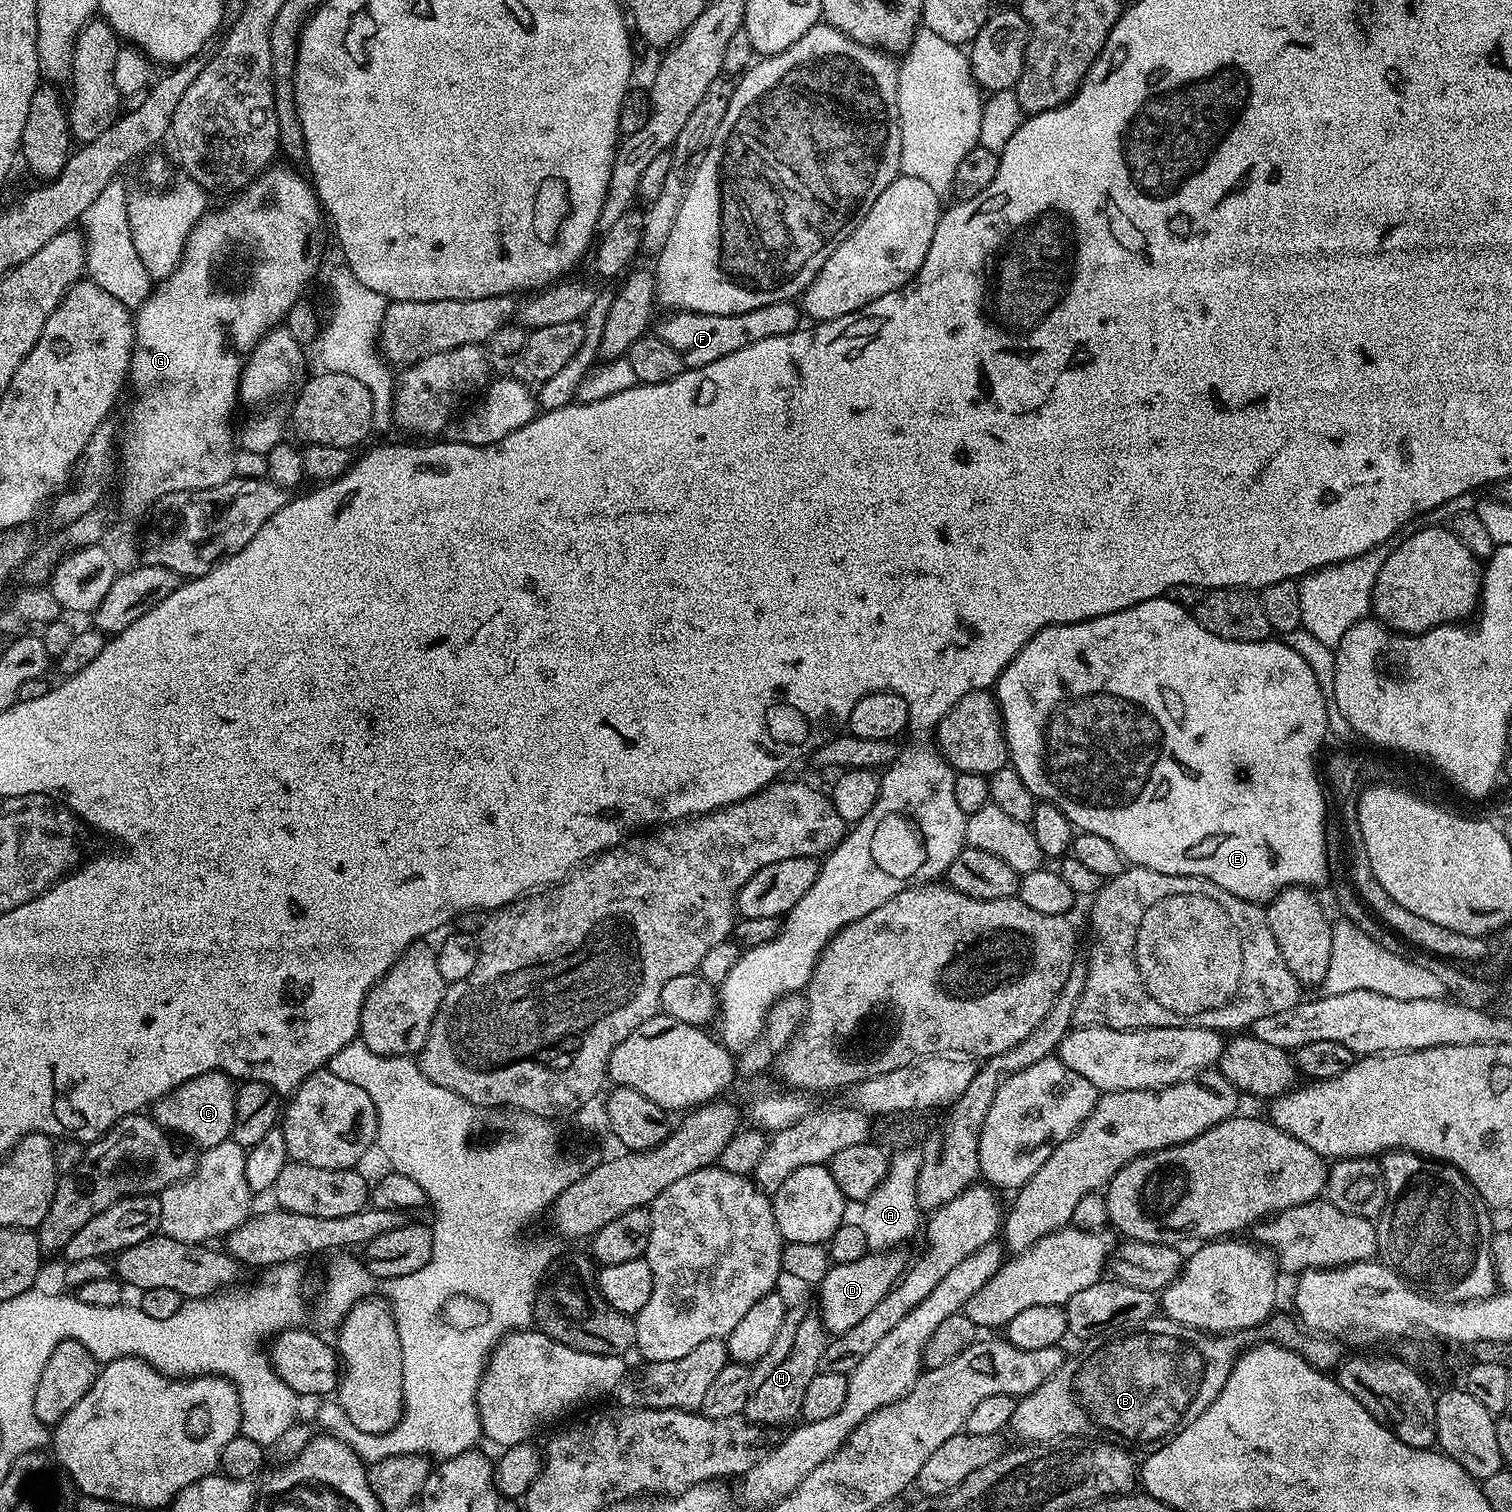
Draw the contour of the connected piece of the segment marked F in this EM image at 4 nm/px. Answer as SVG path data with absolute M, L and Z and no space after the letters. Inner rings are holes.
M792 300L782 302L770 302L770 306L758 306L758 310L746 310L742 314L698 314L697 312L672 312L660 325L655 325L654 334L682 358L685 369L705 368L710 362L718 362L720 358L726 358L726 354L734 354L734 350L742 350L754 342L762 342L762 338L782 338L789 336L791 332L801 327L802 312L799 307L795 308Z

